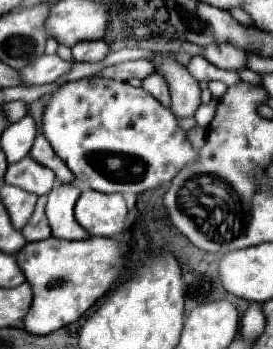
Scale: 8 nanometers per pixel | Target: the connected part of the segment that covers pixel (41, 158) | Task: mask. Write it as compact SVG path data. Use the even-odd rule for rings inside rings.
M42 134L36 136L34 146L32 146L32 150L30 150L30 156L32 156L38 164L50 168L50 170L56 174L56 180L58 180L58 182L64 184L64 182L72 182L72 180L74 180L74 176L70 174L70 170L66 168L66 164L64 164L62 160L58 160L58 156L54 154L54 150L50 148L48 140L46 140Z

